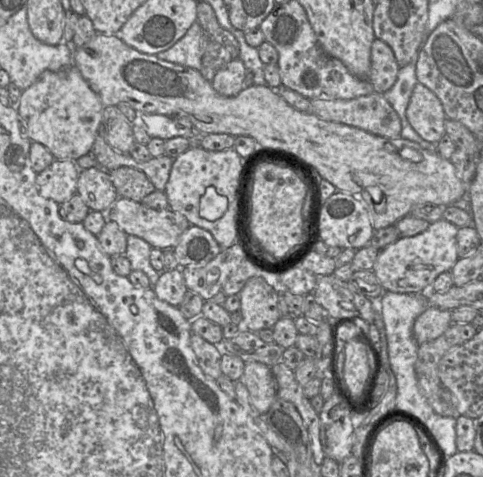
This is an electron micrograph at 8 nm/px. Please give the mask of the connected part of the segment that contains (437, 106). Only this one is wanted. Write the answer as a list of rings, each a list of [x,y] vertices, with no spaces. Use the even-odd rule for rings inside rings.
[[[419,82],[413,89],[406,109],[406,117],[417,134],[428,142],[438,144],[446,135],[446,115],[441,101]]]

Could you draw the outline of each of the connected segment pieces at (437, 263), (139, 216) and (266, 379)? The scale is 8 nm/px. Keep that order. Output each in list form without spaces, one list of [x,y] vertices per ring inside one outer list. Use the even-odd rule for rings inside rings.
[[[440,219],[431,223],[429,227],[415,236],[400,237],[394,243],[391,243],[381,249],[372,269],[376,278],[380,282],[384,291],[403,294],[426,293],[434,280],[443,272],[449,272],[458,260],[456,235],[458,227],[445,219]]]
[[[118,197],[107,209],[106,221],[114,221],[127,235],[138,236],[153,248],[174,249],[190,223],[169,208],[155,210],[142,202]]]
[[[246,362],[240,381],[246,385],[255,411],[264,415],[277,398],[271,367],[260,362]]]

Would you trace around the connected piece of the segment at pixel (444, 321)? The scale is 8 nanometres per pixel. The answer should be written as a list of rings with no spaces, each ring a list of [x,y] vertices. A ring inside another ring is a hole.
[[[429,305],[416,318],[413,335],[419,345],[440,337],[451,324],[451,311]]]

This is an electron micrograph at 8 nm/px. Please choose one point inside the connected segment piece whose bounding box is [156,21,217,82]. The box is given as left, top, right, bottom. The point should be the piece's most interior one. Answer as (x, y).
(188, 51)

